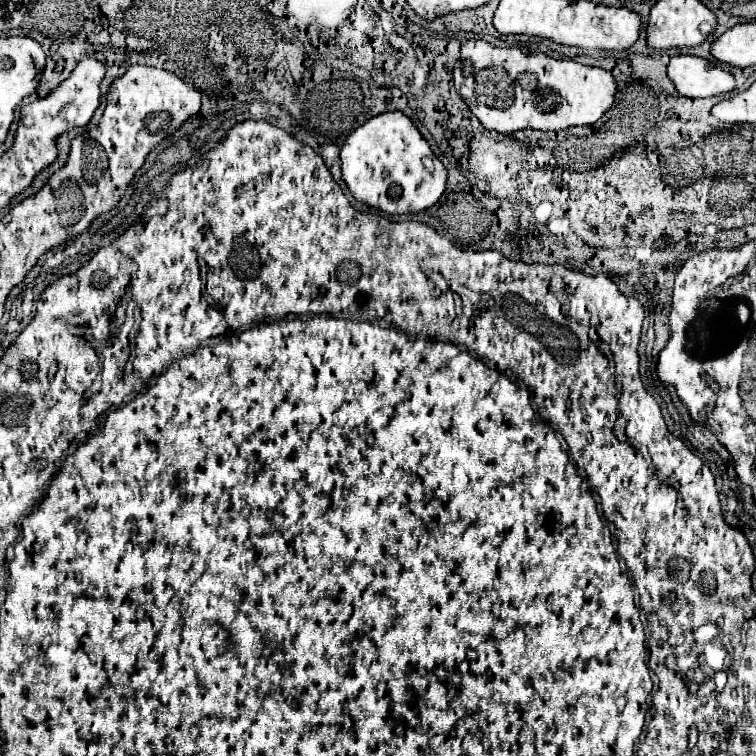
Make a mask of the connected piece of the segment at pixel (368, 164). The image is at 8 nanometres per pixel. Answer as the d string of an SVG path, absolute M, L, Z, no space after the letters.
M387 111L367 119L341 147L343 179L357 201L389 215L429 209L445 191L447 169L431 151L413 121L401 111Z

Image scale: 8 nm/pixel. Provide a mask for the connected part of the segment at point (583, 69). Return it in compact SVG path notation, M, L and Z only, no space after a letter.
M479 39L463 41L453 81L483 127L503 135L519 129L559 131L573 125L593 125L611 109L617 93L617 83L605 69L559 61L545 53L525 53L519 47L501 49Z

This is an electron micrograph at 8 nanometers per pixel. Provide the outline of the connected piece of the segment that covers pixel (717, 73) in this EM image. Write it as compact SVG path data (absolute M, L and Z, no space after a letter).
M675 55L667 67L669 79L683 97L713 97L735 89L735 77L697 55Z

